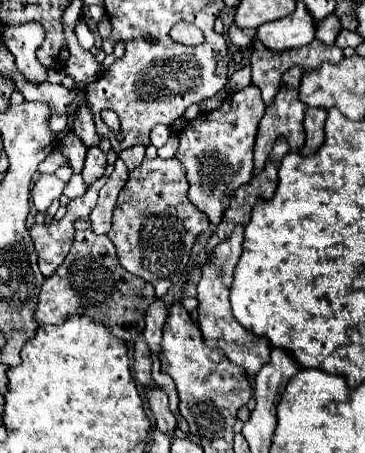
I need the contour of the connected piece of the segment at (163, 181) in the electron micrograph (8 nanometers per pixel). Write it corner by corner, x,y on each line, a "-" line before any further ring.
144,159
136,167
118,195
112,229
108,239
116,247
118,263
132,275
154,285
156,297
162,297
186,269
190,249
196,237
210,227
208,217
188,199
188,181
184,165
172,159

